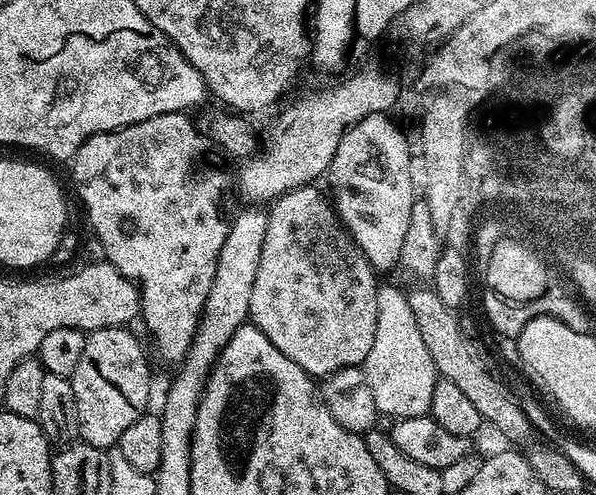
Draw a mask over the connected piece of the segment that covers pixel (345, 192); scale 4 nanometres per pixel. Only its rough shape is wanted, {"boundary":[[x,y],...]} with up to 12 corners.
{"boundary":[[389,114],[352,125],[326,174],[373,269],[399,266],[416,204]]}

